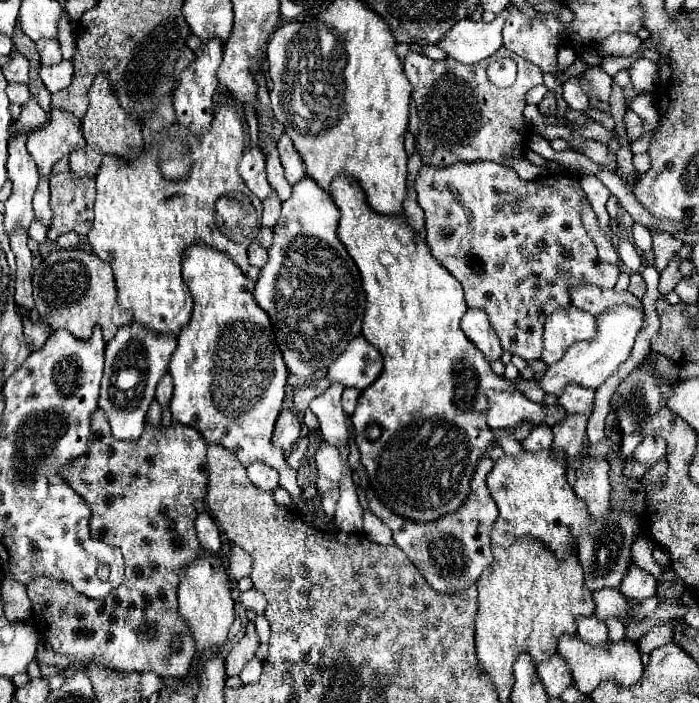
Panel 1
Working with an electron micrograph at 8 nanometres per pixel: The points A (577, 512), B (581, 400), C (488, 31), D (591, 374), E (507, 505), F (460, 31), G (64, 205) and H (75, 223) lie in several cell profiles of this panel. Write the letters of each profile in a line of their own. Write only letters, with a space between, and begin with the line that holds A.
A E
B
C F
D
G H

